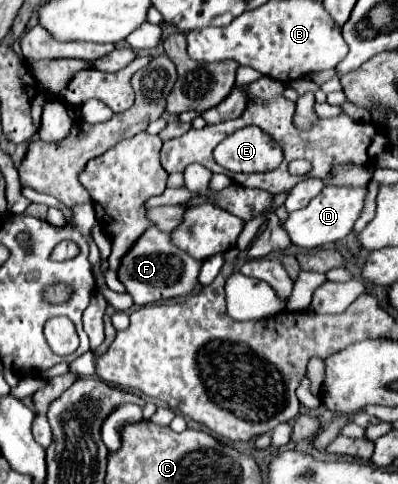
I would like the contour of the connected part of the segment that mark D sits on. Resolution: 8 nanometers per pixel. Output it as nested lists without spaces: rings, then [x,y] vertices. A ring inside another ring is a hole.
[[[325,185],[323,191],[305,209],[289,213],[289,219],[285,221],[285,231],[289,233],[291,243],[295,243],[297,247],[303,247],[305,251],[311,251],[315,247],[341,241],[353,231],[353,225],[363,211],[365,197],[367,197],[367,185],[365,187]]]

